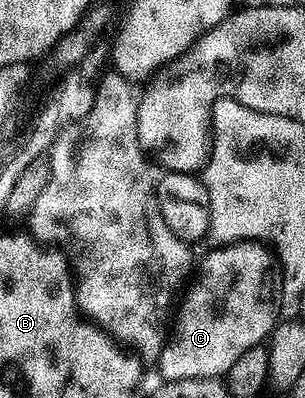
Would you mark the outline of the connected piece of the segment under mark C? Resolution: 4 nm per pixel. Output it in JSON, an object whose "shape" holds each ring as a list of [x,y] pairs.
{"shape":[[[260,240],[230,242],[227,246],[212,248],[209,251],[201,262],[199,259],[198,269],[191,279],[192,287],[190,282],[179,299],[174,325],[170,330],[170,340],[165,341],[160,353],[159,377],[169,382],[191,378],[220,378],[227,375],[234,360],[238,360],[242,352],[261,345],[271,335],[278,321],[277,255]]]}

